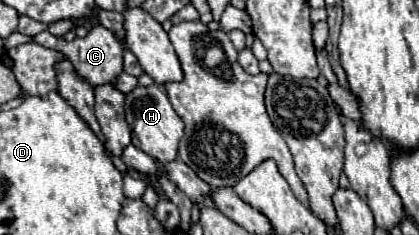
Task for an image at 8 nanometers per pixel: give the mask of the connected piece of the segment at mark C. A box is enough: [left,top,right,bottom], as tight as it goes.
[34,24,122,86]

